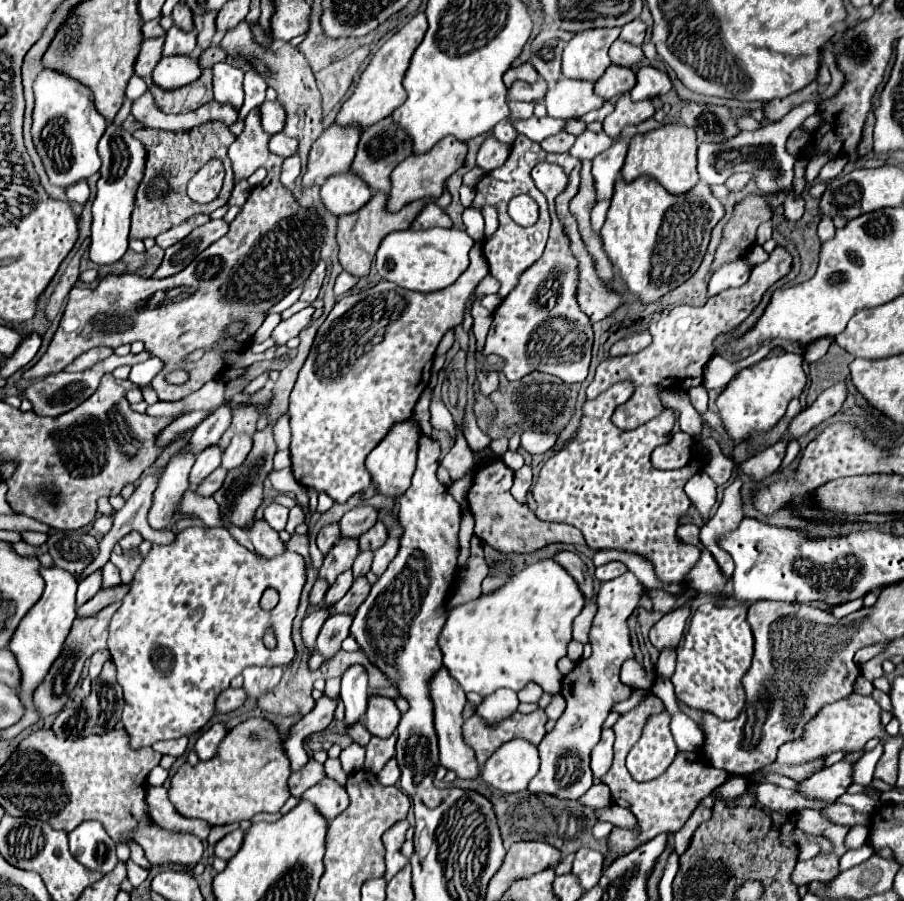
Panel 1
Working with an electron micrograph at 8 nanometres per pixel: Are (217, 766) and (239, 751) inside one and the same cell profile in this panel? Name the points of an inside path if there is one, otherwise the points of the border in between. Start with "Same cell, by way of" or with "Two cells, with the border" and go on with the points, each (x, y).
Same cell, by way of (237, 762)

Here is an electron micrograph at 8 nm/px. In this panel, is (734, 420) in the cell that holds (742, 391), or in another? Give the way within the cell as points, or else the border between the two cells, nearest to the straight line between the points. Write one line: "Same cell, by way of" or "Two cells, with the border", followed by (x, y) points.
Same cell, by way of (739, 406)

